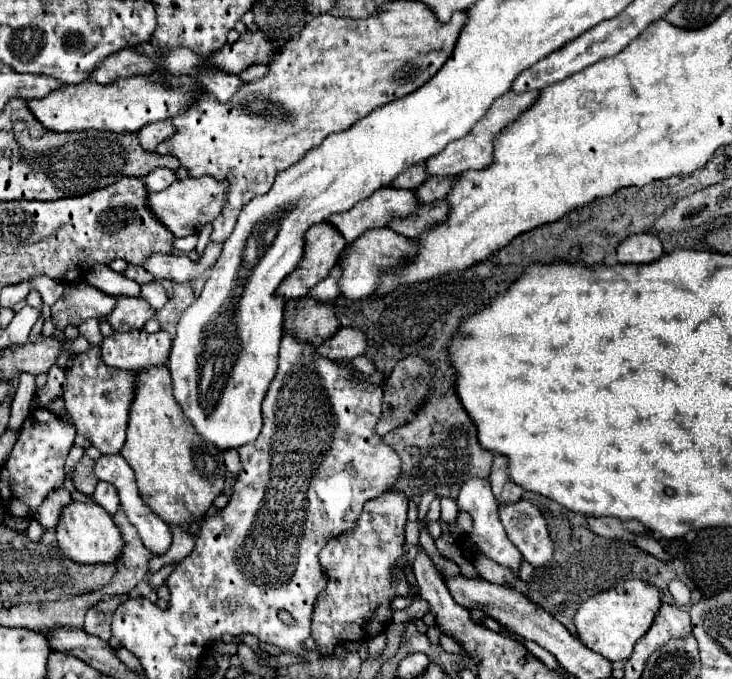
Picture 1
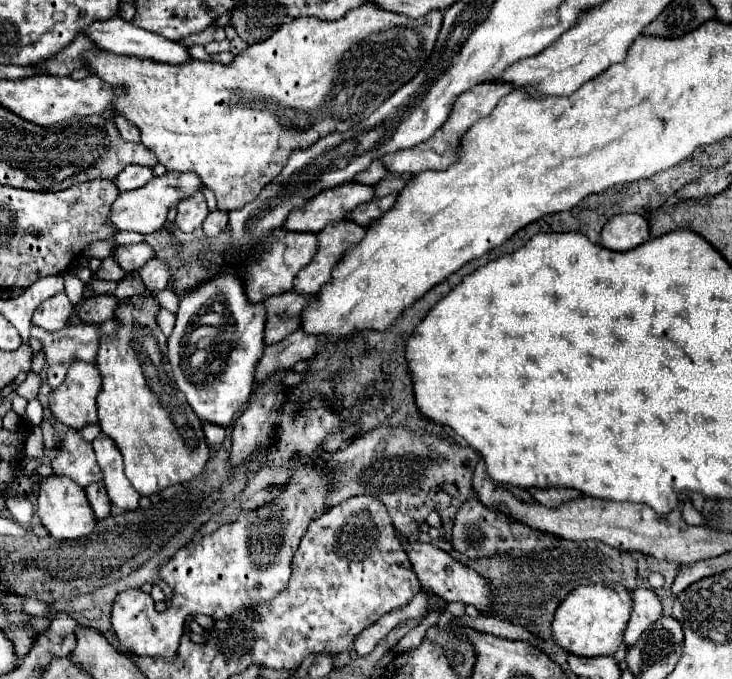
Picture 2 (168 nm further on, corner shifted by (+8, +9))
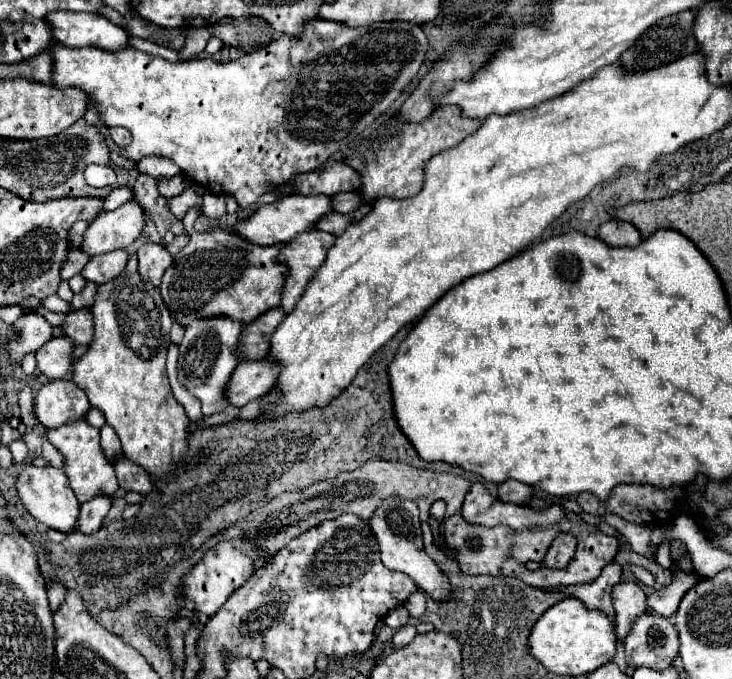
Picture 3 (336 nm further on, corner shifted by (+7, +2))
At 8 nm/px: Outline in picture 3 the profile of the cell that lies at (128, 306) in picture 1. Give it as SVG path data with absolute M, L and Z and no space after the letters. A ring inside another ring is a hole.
M81 308L67 314L67 320L63 322L65 334L77 344L89 344L93 340L93 316L89 308Z

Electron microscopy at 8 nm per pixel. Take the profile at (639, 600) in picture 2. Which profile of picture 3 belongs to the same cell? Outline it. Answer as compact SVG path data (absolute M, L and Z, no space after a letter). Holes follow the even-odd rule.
M621 582L613 590L613 608L617 618L617 638L625 640L635 620L649 612L647 596L635 582Z

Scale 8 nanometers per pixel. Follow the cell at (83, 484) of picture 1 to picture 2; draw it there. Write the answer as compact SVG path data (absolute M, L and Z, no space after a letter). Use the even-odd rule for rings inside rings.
M70 429L58 441L58 455L52 459L52 469L58 475L74 479L80 487L90 483L102 483L102 471L98 467L92 445L80 435L80 431Z

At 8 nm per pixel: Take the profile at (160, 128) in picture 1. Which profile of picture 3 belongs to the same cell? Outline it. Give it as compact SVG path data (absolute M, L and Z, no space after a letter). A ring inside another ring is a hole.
M111 128L109 136L119 148L125 148L125 146L131 144L131 132L127 128Z

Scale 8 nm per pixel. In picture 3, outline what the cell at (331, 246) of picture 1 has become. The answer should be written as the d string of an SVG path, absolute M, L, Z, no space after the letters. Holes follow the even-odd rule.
M215 230L215 232L193 232L189 234L191 240L189 244L175 256L175 262L171 268L167 268L163 282L159 286L159 292L163 296L163 302L167 304L171 316L175 322L181 326L187 326L191 320L201 318L201 316L231 316L241 322L251 322L259 314L281 306L281 294L283 294L283 284L289 274L285 262L279 260L281 250L285 248L283 244L275 246L259 246L249 242L247 238L227 232L227 230Z

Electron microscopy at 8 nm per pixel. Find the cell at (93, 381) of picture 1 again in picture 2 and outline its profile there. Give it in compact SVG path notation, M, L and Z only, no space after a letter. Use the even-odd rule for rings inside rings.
M74 361L64 383L48 395L48 407L54 419L78 431L90 423L98 423L96 395L100 387L102 379L94 363Z

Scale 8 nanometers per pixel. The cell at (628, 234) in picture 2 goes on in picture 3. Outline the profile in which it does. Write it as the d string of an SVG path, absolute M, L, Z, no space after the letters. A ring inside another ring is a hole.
M609 220L601 224L599 238L613 248L633 248L639 246L643 240L639 230L631 226L631 222L623 222L623 220Z

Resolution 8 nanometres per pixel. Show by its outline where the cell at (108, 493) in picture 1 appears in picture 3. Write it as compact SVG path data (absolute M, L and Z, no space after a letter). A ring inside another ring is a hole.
M93 498L85 504L81 504L81 516L79 516L79 532L91 534L101 528L103 518L107 516L111 508L111 498Z

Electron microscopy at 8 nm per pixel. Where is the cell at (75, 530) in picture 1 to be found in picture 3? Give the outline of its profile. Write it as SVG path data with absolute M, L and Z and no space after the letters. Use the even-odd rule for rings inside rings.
M25 466L25 470L19 474L17 480L17 492L21 496L21 502L29 510L31 516L35 516L41 524L47 528L59 530L63 534L71 534L77 530L77 520L79 520L79 500L75 492L71 490L67 476L63 470L57 468L37 468L37 466Z

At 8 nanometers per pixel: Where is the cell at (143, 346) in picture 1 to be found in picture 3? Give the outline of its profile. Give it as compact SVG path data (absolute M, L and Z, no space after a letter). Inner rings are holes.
M61 336L61 338L51 338L51 342L47 342L47 346L43 346L41 350L37 350L37 368L41 370L41 374L45 374L49 380L59 380L63 378L67 372L75 370L75 362L77 358L73 356L75 344L71 342L71 338Z

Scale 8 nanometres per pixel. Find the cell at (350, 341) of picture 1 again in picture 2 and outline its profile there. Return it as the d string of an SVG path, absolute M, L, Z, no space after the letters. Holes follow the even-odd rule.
M294 331L276 345L264 347L262 359L258 363L258 371L254 373L254 381L262 383L266 377L278 373L280 369L290 369L298 361L306 361L316 353L318 339L306 335L302 331Z

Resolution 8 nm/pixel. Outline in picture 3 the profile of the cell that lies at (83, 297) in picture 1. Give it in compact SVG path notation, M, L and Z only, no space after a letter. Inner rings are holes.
M27 312L13 324L15 334L9 338L7 350L13 360L21 360L27 352L37 352L45 342L53 338L53 326L39 314Z

